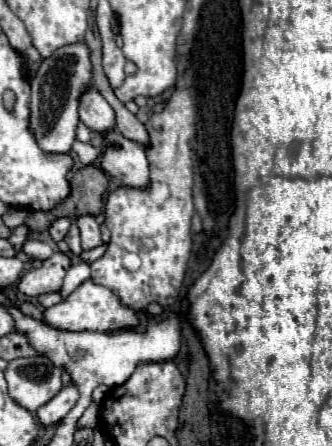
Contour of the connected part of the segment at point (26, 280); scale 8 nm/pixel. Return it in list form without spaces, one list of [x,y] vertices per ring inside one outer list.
[[[54,252],[48,260],[44,260],[42,268],[24,272],[18,290],[26,296],[40,296],[46,292],[60,292],[62,280],[72,266],[72,260],[64,252]]]

